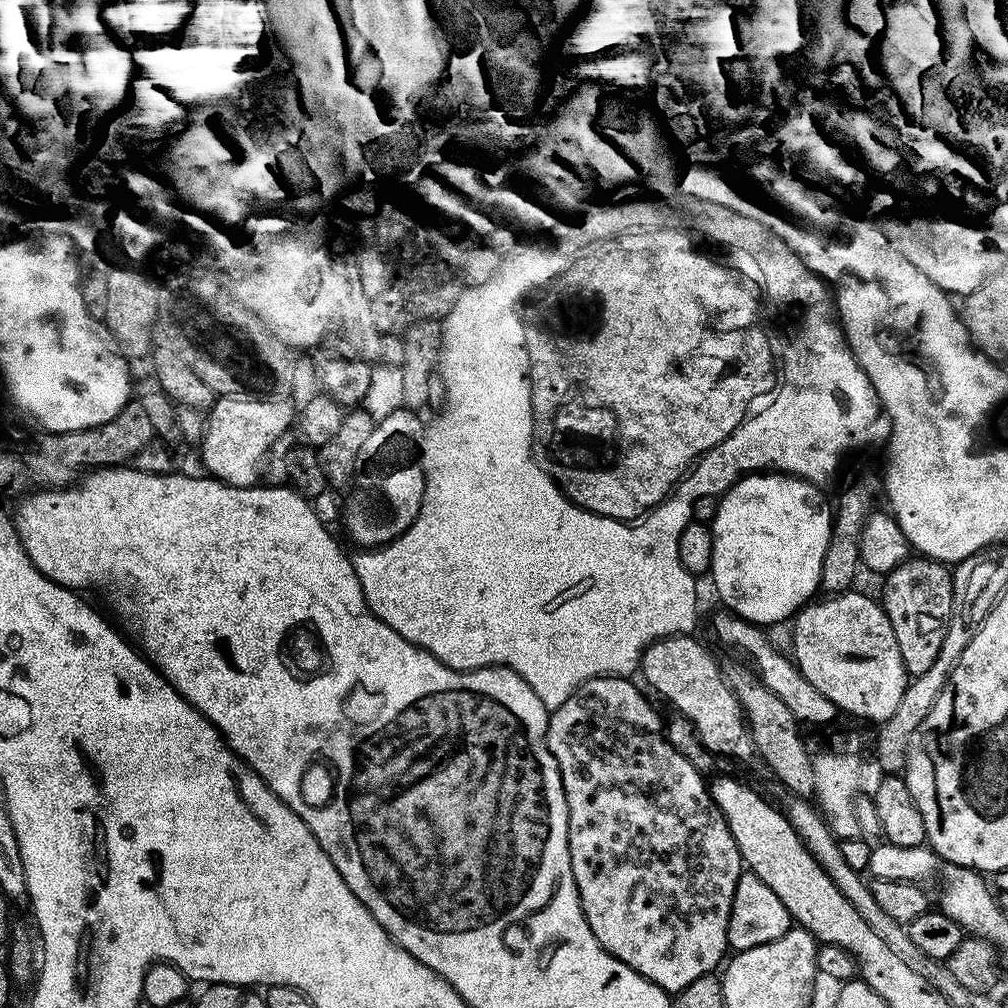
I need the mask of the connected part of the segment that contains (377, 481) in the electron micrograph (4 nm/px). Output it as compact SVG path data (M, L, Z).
M384 460L380 468L371 468L359 477L352 497L344 504L344 528L349 538L360 544L356 546L364 550L375 550L397 540L418 518L424 497L424 470L419 463Z

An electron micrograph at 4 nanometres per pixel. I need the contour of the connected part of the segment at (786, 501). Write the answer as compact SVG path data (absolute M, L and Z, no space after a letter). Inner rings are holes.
M745 474L719 497L716 516L710 521L714 554L710 577L727 611L757 626L791 621L817 595L822 558L832 537L833 505L811 480L791 474Z

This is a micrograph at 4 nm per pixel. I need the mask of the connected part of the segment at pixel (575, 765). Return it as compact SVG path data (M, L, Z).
M596 676L585 684L579 684L570 694L570 698L562 702L562 706L551 709L548 717L548 749L558 762L566 794L570 866L574 870L574 882L578 886L580 905L594 938L598 938L598 942L610 955L630 966L642 978L656 984L663 992L675 994L690 986L690 982L715 973L721 967L725 959L724 952L729 951L730 906L734 902L734 890L738 886L742 861L728 824L712 801L705 777L670 744L667 735L662 731L662 720L660 724L659 716L648 705L647 698L631 684L632 682L631 679L622 676Z

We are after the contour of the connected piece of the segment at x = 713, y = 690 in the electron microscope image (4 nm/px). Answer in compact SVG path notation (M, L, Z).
M677 634L665 636L662 640L653 640L640 655L639 675L644 675L644 680L664 700L669 700L676 707L679 715L685 716L691 722L709 751L717 757L733 756L736 760L748 760L755 757L756 743L752 732L748 728L748 721L744 719L744 711L738 702L738 698L732 693L732 687L728 685L725 673L720 673L716 660L695 640L692 634Z

